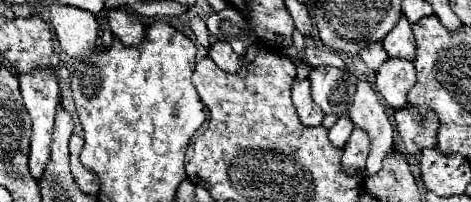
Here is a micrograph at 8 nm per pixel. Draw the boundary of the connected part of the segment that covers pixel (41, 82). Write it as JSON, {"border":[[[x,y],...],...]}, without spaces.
{"border":[[[37,68],[31,74],[23,74],[19,76],[21,82],[21,96],[23,96],[23,104],[27,108],[27,112],[31,114],[33,120],[33,136],[31,136],[31,152],[29,152],[29,170],[31,176],[35,180],[41,178],[41,174],[45,172],[49,160],[51,160],[51,136],[53,136],[53,124],[55,124],[55,116],[57,110],[61,108],[61,86],[53,74],[51,68]]]}

